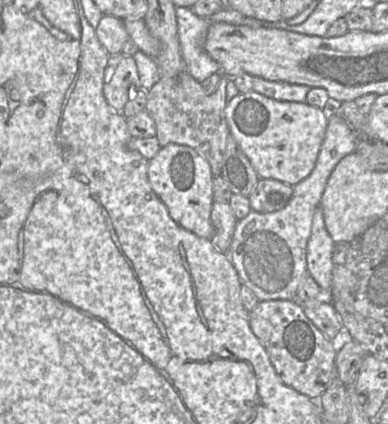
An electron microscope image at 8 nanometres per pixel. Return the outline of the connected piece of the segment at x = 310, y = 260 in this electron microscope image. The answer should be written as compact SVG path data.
M318 205L313 214L311 233L307 242L306 263L308 274L315 280L315 282L324 292L330 292L331 289L333 268L332 252L334 244L335 243L331 239L325 227L323 210Z

